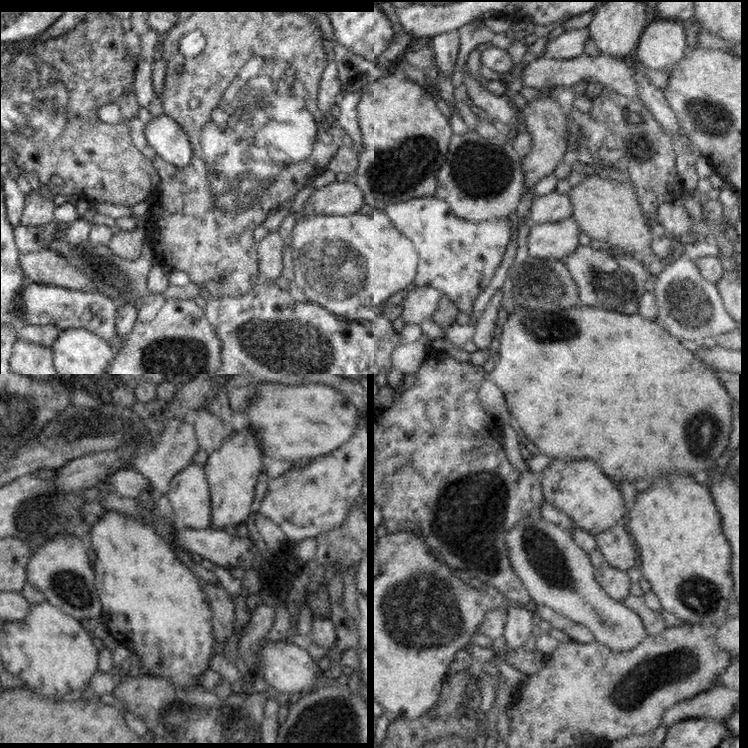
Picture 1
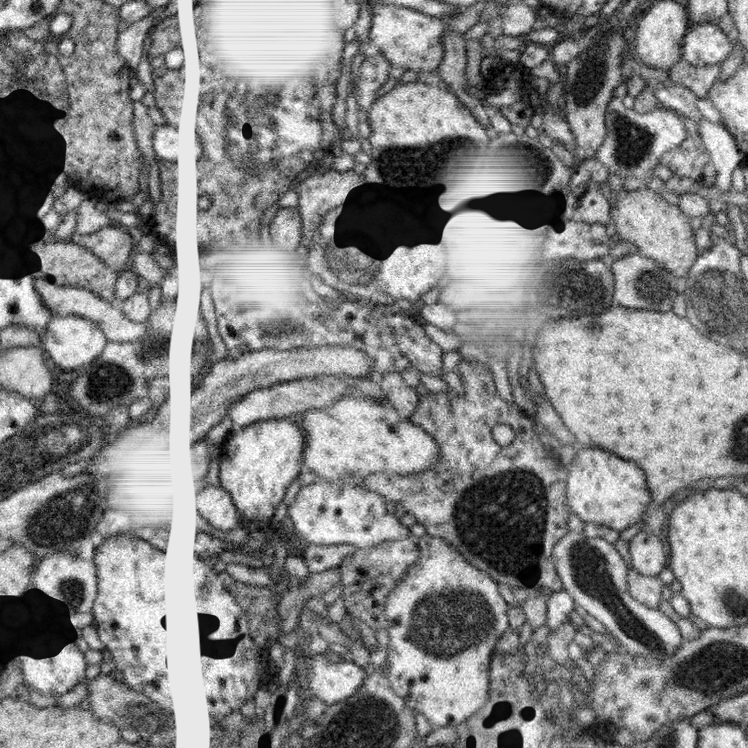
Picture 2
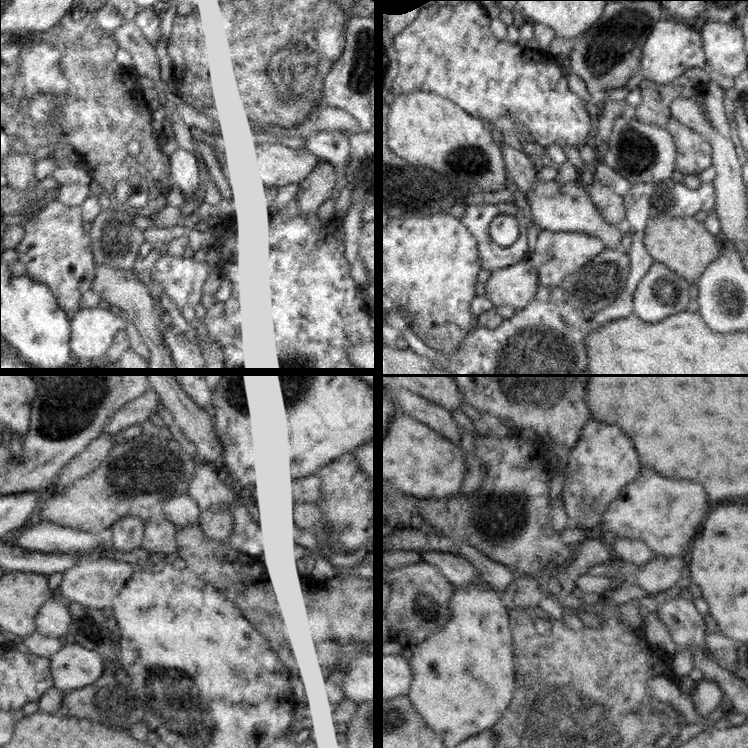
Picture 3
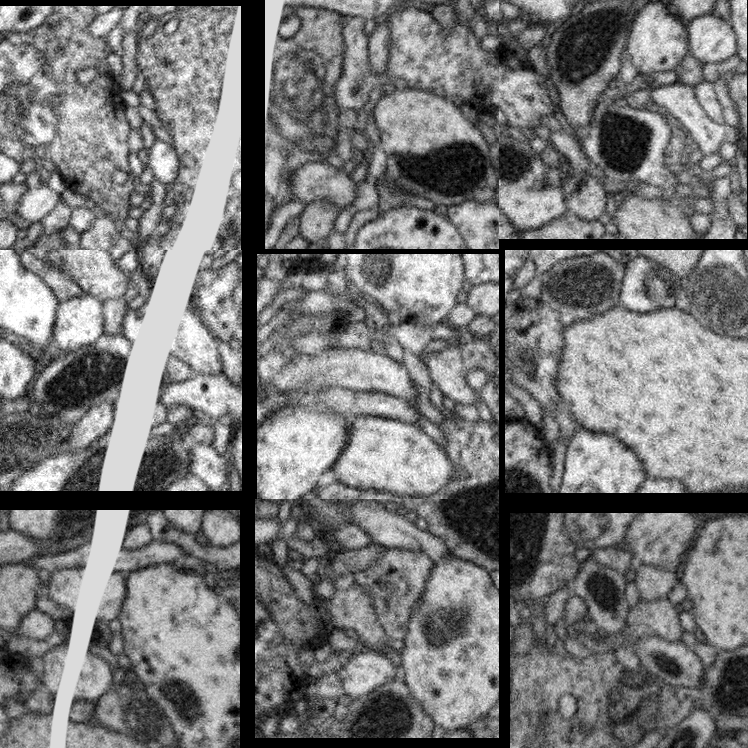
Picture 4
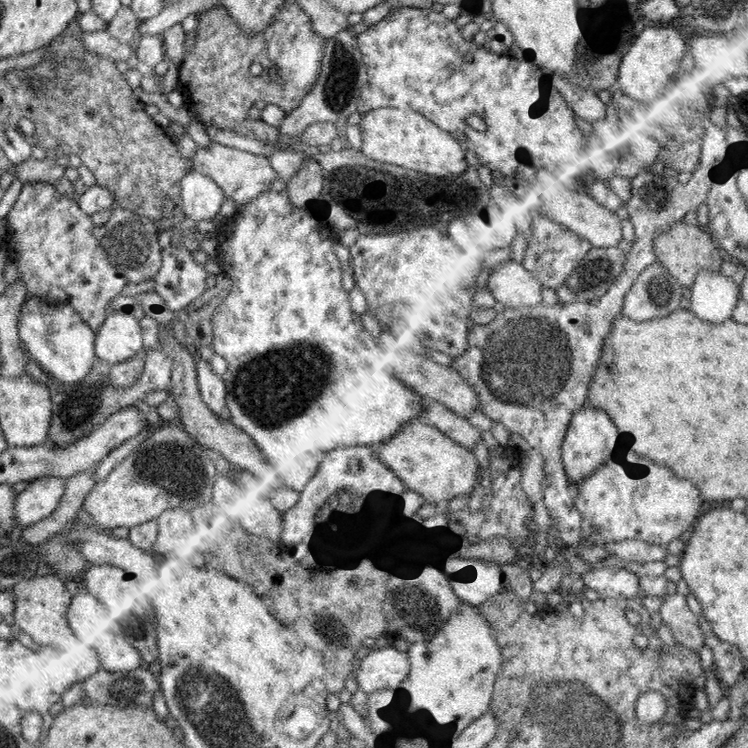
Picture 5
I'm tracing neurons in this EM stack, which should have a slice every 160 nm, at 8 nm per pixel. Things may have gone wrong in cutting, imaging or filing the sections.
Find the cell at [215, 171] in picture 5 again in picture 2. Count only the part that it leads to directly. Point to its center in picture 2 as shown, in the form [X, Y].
[319, 193]

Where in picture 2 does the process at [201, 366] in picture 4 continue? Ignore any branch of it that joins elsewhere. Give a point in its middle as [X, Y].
[63, 301]

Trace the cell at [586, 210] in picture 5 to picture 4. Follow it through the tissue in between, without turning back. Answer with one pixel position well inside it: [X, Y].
[529, 192]

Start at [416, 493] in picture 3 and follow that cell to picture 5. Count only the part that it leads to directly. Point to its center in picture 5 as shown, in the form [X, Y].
[426, 461]

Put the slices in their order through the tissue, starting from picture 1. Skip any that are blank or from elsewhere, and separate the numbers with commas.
1, 2, 4, 3, 5

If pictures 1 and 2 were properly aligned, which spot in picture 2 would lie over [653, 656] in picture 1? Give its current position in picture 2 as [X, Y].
[675, 657]

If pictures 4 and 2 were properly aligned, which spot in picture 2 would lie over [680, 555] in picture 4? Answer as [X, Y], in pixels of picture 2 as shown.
[672, 538]

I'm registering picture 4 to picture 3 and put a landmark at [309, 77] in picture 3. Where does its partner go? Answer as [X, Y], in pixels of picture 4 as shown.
[314, 88]

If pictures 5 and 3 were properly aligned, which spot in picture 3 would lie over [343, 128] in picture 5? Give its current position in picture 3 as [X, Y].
[369, 112]

